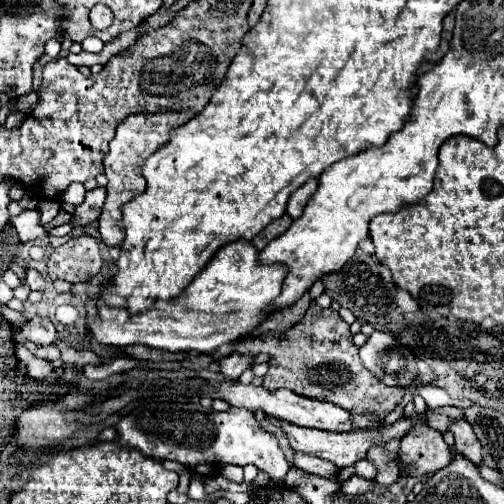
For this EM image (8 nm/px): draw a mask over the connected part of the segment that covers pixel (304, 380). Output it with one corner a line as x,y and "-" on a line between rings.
310,304
306,314
298,324
284,332
266,332
254,338
242,338
234,344
234,352
240,354
270,354
268,374
264,376
264,388
278,390
286,388
300,396
324,400
346,408
352,414
374,412
380,420
386,418
396,406
400,406
406,390
390,388
380,384
358,358
358,348
352,342
352,334
348,324
340,318
338,312
330,308
320,308
318,304

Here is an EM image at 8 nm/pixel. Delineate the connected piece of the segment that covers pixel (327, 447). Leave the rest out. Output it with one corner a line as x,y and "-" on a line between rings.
426,412
422,414
414,414
410,418
400,418
396,420
394,424
380,424
376,428
358,428
354,432
326,432
326,430
314,430
314,428
304,428
304,426
294,426
294,424
286,424
286,422
280,422
280,426
284,428
286,432
286,438
290,442
290,446
300,452
300,454
306,454
306,456
318,456
318,458
324,458
324,460
330,460
334,462
336,466
344,468
344,466
352,466
354,462
366,458
364,454
372,448
372,446
382,446
390,440
402,440
402,436
414,428
416,424
428,424
428,416

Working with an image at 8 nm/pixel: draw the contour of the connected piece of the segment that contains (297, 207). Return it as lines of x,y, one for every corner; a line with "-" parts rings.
316,178
308,180
304,186
300,186
288,200
288,208
286,212
292,216
292,218
298,218
306,206
306,202
312,198
312,194
316,192

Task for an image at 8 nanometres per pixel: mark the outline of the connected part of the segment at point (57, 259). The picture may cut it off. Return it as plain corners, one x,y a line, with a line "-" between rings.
88,234
74,236
66,244
54,248
48,256
50,278
62,278
70,284
90,280
102,266
98,240

